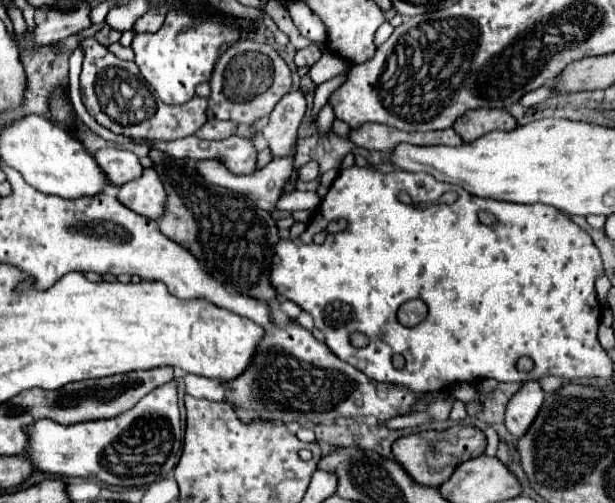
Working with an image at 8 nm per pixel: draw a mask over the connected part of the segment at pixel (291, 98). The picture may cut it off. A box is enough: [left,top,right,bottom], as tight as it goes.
[261,89,307,157]

